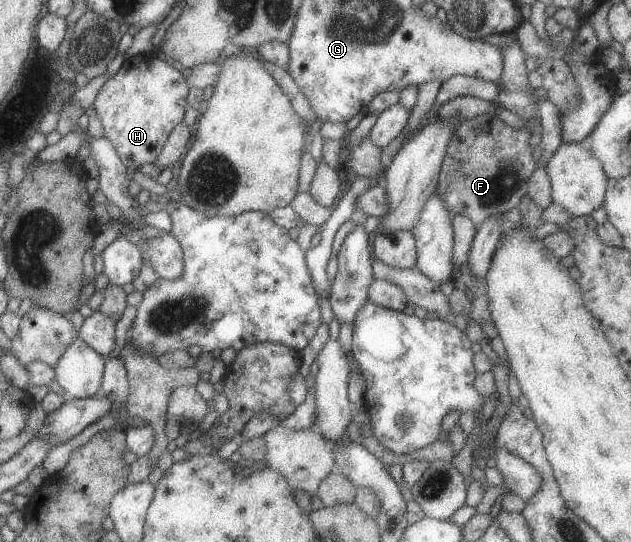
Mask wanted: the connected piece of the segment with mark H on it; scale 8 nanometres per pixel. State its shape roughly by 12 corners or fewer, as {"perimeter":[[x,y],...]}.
{"perimeter":[[124,59],[93,107],[125,168],[156,159],[184,117],[180,68]]}

